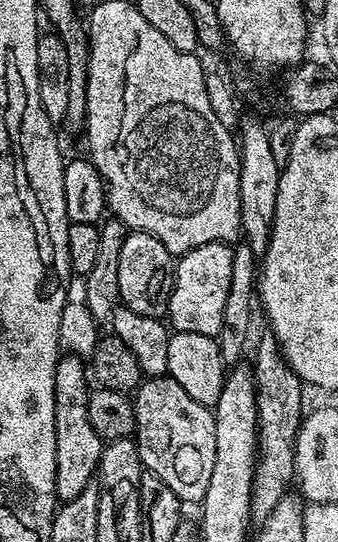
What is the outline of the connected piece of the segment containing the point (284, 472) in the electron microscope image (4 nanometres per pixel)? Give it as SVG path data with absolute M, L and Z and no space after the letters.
M275 342L258 345L256 360L251 361L251 366L252 381L256 384L256 469L252 475L252 520L262 522L270 510L278 506L280 499L289 491L288 483L294 480L296 432L305 411L305 389L300 377L284 361L280 346Z

